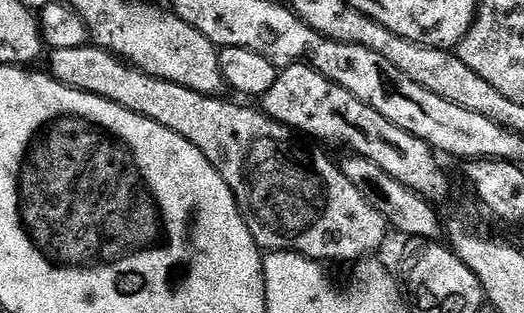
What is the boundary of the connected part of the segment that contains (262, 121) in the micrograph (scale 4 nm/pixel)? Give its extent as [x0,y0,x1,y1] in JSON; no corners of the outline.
[49,42,388,260]

